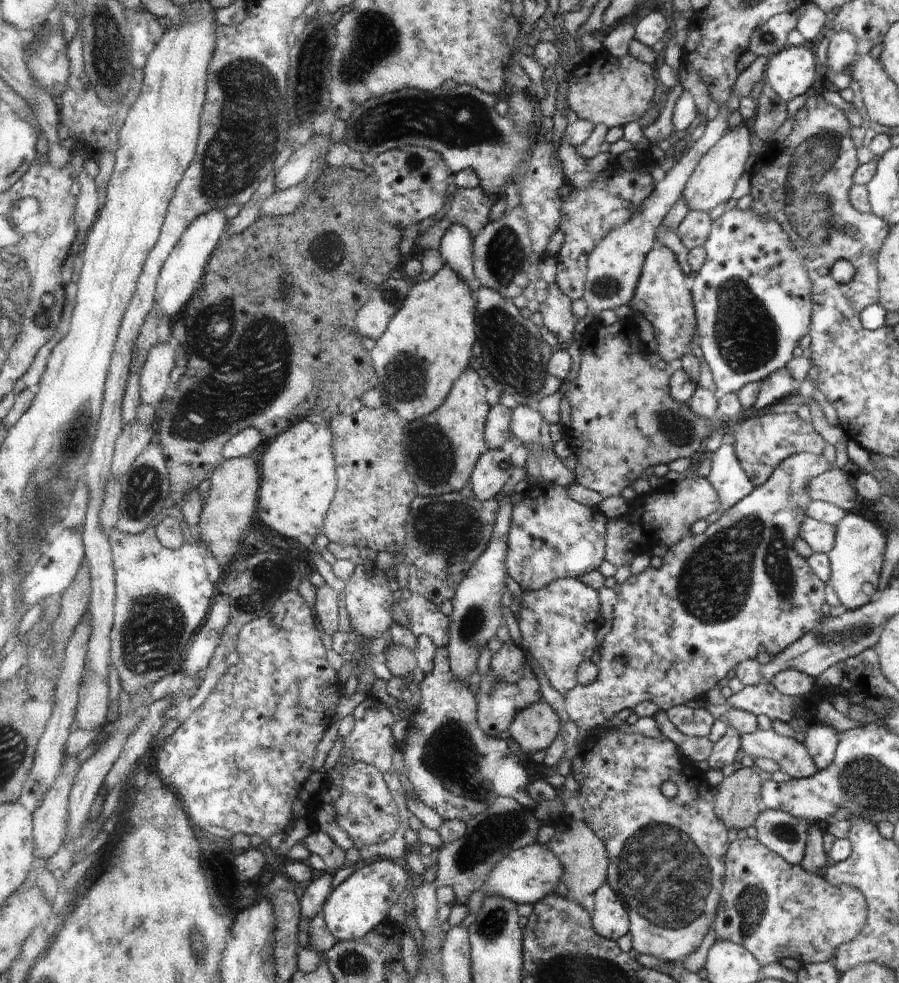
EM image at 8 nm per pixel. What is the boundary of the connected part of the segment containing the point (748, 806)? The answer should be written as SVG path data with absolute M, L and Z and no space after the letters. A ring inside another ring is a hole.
M755 766L739 768L723 778L715 794L715 814L723 818L727 828L735 828L737 832L747 830L747 826L753 824L759 814L759 800L763 800L759 798L759 788L761 778Z

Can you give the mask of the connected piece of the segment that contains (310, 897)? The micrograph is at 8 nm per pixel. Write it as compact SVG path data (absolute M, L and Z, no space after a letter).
M325 872L321 874L319 878L311 880L307 884L307 890L305 890L305 896L301 900L301 908L303 908L303 916L307 918L315 918L317 914L323 914L325 912L325 904L331 896L331 892L335 890L333 888L333 878L335 878L335 872Z

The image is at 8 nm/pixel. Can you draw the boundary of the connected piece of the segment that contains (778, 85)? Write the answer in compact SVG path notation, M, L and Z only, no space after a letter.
M787 46L779 50L765 68L765 82L787 102L805 94L815 80L815 60L809 46Z

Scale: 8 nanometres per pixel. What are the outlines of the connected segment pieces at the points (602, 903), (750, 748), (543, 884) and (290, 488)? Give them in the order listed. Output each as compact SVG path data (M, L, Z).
M603 884L603 888L599 888L599 892L593 894L591 922L595 924L595 934L611 942L617 942L617 938L627 932L625 908L617 900L611 886Z
M755 730L741 736L741 754L745 752L749 756L773 760L791 780L803 780L819 772L813 766L803 742L797 742L791 736L781 736L773 730Z
M533 844L529 848L515 850L507 858L503 858L501 864L493 870L489 886L491 886L491 894L513 900L517 906L527 906L527 904L537 906L549 896L555 896L555 890L563 882L563 876L565 876L565 868L559 856L553 850L549 850L549 846Z
M301 420L267 444L261 452L263 492L259 496L259 520L283 538L297 540L301 534L307 534L315 540L319 534L325 534L325 520L339 492L335 434L329 422L323 426Z

